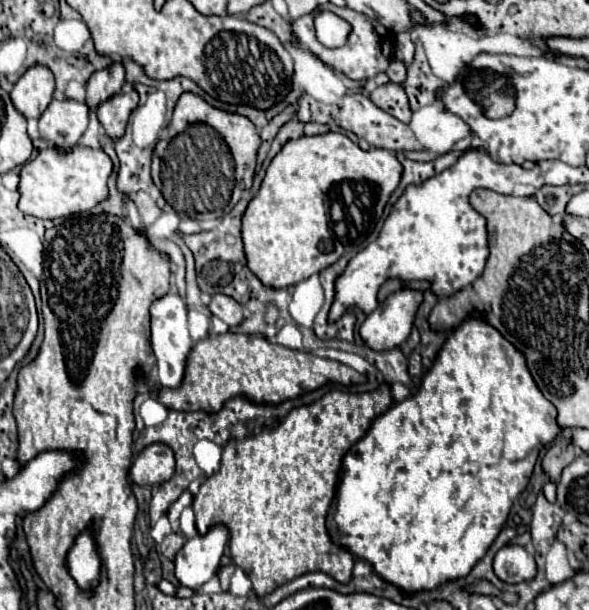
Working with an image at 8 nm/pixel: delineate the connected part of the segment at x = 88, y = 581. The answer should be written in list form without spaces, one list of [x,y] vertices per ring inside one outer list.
[[[84,532],[76,538],[72,550],[68,552],[68,570],[80,588],[94,588],[100,578],[100,558],[94,548],[90,532]]]

